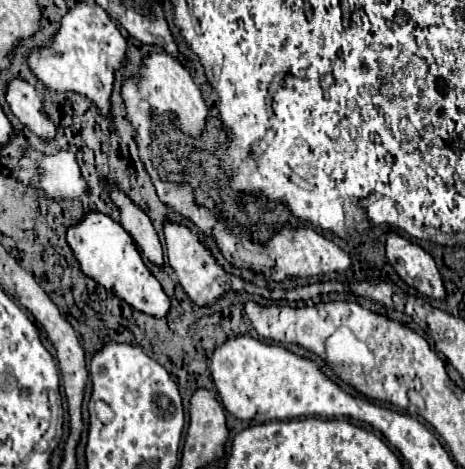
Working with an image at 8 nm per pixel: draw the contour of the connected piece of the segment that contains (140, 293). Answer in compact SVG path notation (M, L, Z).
M84 212L78 224L68 226L66 230L66 242L70 250L74 252L74 258L80 264L80 270L96 280L100 286L104 286L108 292L118 296L120 300L128 302L140 312L152 314L152 316L166 316L170 308L170 298L164 294L160 282L152 276L152 272L146 268L140 248L136 248L136 242L132 240L130 232L122 228L120 222L112 220L110 216L102 212Z

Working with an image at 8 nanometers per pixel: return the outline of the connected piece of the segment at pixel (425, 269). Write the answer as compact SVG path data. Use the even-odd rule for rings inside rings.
M388 232L386 234L386 256L390 264L394 266L394 270L406 280L408 286L416 288L418 292L434 300L446 298L446 290L444 290L440 272L436 268L436 262L422 246L410 242L408 238L396 232ZM398 260L402 260L404 264L400 266Z

